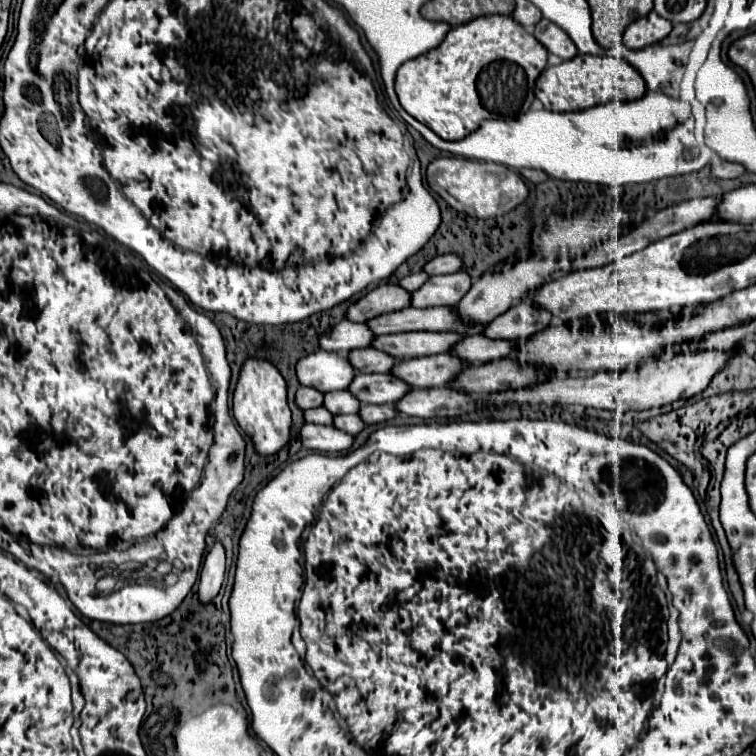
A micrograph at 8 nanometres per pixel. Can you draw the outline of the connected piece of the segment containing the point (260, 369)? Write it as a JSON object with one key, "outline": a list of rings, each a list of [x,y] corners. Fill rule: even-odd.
{"outline":[[[247,359],[241,367],[239,383],[233,393],[233,415],[241,431],[249,435],[255,451],[263,457],[279,453],[291,441],[291,409],[287,403],[287,385],[281,373],[267,361]]]}

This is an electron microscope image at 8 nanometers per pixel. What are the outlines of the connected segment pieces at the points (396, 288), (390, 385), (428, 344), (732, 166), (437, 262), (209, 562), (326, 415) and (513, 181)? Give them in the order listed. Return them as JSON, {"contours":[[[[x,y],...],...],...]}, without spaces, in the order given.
{"contours":[[[[379,285],[349,307],[347,319],[367,323],[377,315],[407,309],[409,303],[411,303],[411,293],[401,285]]],[[[373,373],[373,375],[357,375],[353,383],[349,385],[349,391],[357,395],[363,403],[389,403],[395,405],[399,399],[403,399],[413,387],[405,383],[403,379],[397,379],[391,373]]],[[[411,331],[397,335],[379,335],[373,341],[375,349],[381,349],[395,359],[413,359],[423,355],[437,355],[451,351],[461,341],[457,333],[433,333],[433,331]]],[[[715,161],[711,165],[711,173],[719,179],[735,179],[741,173],[745,173],[745,167],[739,163],[731,163],[731,161]]],[[[453,253],[437,255],[437,257],[433,257],[433,259],[423,267],[423,271],[427,271],[429,275],[453,273],[453,271],[459,271],[459,269],[463,269],[463,259],[461,259],[459,255],[453,255]]],[[[217,539],[211,551],[207,553],[201,569],[201,581],[199,581],[199,599],[201,603],[209,603],[221,589],[225,577],[225,547]]],[[[317,407],[317,409],[307,409],[305,411],[305,421],[307,423],[319,423],[319,425],[333,425],[333,413],[327,411],[325,407]]],[[[439,157],[439,159],[431,161],[427,167],[427,183],[455,211],[467,213],[467,215],[479,217],[479,219],[505,215],[529,197],[527,181],[517,171],[513,171],[505,165],[471,161],[471,159],[463,159],[463,157]]]]}

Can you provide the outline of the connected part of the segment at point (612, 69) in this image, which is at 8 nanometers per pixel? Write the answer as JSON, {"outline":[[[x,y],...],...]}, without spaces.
{"outline":[[[577,55],[569,61],[563,61],[557,67],[547,67],[535,85],[535,97],[549,111],[577,111],[589,109],[595,105],[617,101],[635,101],[645,95],[647,87],[639,71],[615,57],[597,57],[597,55]]]}

